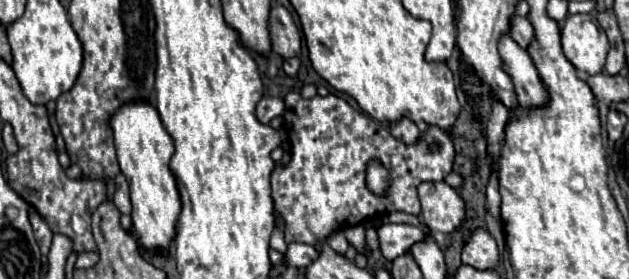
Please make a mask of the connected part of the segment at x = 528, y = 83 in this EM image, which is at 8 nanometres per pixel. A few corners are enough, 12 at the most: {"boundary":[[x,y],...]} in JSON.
{"boundary":[[512,37],[498,49],[520,107],[548,105],[550,95],[532,57]]}

